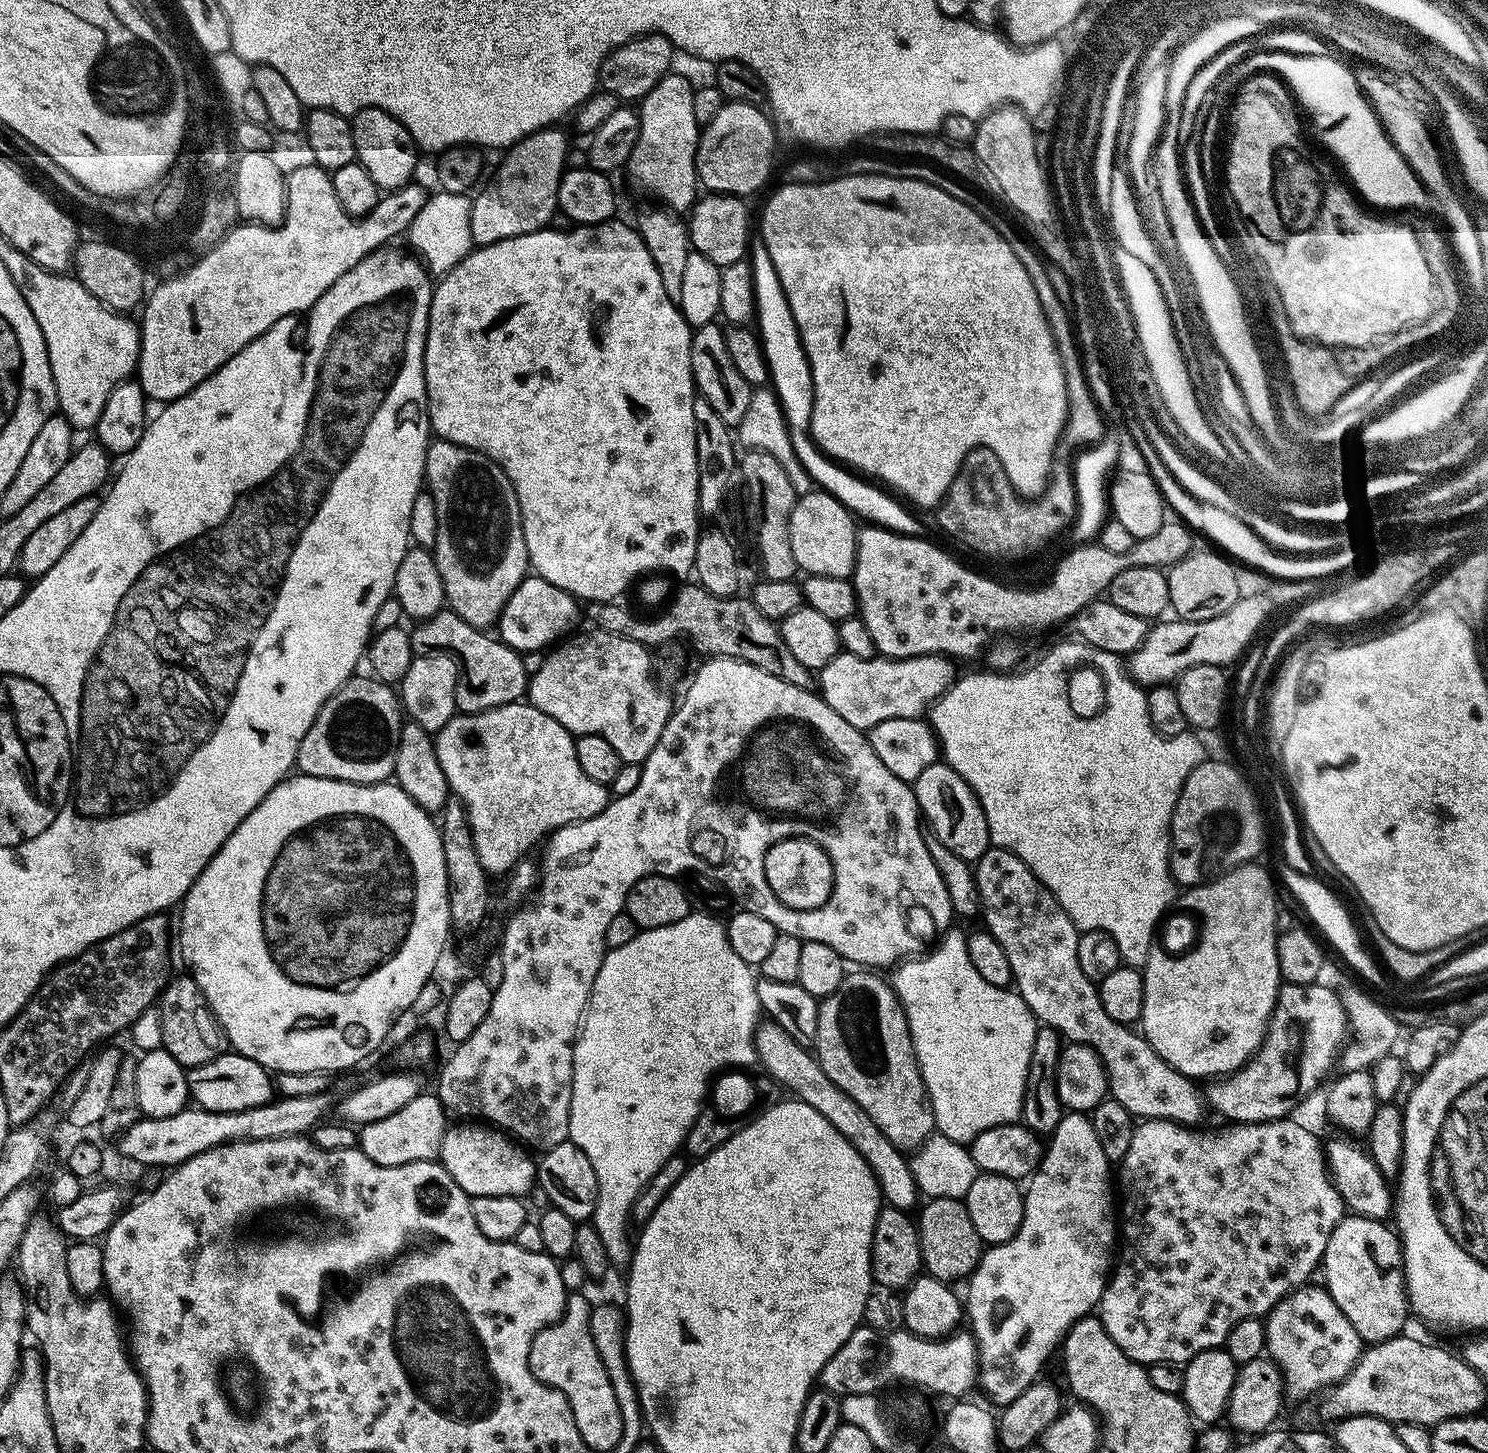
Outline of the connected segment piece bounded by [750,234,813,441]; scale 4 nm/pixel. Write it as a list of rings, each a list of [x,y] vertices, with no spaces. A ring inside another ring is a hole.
[[[758,234],[750,240],[750,263],[755,276],[756,326],[768,362],[770,384],[783,406],[789,436],[792,441],[798,440],[800,434],[809,433],[812,422],[813,384],[808,359],[802,350],[784,287],[778,279],[776,264],[770,261],[769,250]]]

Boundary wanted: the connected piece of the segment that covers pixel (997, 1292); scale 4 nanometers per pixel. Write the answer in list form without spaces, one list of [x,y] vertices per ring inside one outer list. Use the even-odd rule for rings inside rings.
[[[1065,1111],[1058,1126],[1050,1133],[1047,1141],[1044,1157],[1040,1159],[1039,1166],[1032,1173],[1026,1184],[1024,1192],[1024,1217],[1022,1226],[1010,1238],[1001,1244],[993,1244],[985,1247],[980,1253],[980,1261],[976,1263],[976,1269],[971,1276],[967,1277],[966,1285],[972,1292],[980,1292],[980,1329],[975,1329],[976,1347],[980,1357],[978,1369],[978,1388],[984,1391],[991,1403],[996,1406],[1003,1406],[1014,1402],[1031,1384],[1037,1383],[1040,1371],[1044,1368],[1044,1362],[1052,1351],[1061,1347],[1063,1338],[1083,1316],[1089,1315],[1099,1305],[1104,1293],[1105,1283],[1110,1275],[1110,1269],[1114,1264],[1114,1249],[1118,1244],[1118,1200],[1114,1195],[1114,1168],[1109,1164],[1106,1154],[1102,1154],[1102,1145],[1098,1143],[1098,1134],[1094,1134],[1094,1126],[1091,1119],[1083,1112]]]

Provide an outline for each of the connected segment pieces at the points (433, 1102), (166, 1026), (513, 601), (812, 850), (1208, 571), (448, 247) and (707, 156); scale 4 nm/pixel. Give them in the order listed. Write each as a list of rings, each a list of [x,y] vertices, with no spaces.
[[[421,1094],[418,1098],[414,1098],[414,1102],[402,1106],[402,1110],[398,1110],[398,1114],[390,1114],[390,1118],[382,1118],[382,1122],[370,1122],[363,1125],[358,1132],[358,1147],[366,1154],[366,1158],[378,1162],[378,1166],[402,1166],[406,1162],[436,1160],[440,1155],[442,1138],[446,1131],[444,1119],[446,1119],[446,1113],[440,1104],[439,1096]]]
[[[173,975],[158,997],[158,1007],[162,1018],[162,1045],[172,1057],[183,1064],[185,1069],[196,1068],[210,1062],[226,1048],[224,1029],[212,1015],[212,1008],[206,1002],[202,990],[191,975]]]
[[[529,574],[524,577],[518,590],[510,594],[506,606],[500,611],[499,639],[521,654],[544,652],[551,649],[557,642],[563,641],[577,627],[575,624],[582,620],[582,608],[579,606],[581,607],[577,597],[546,582],[541,576]]]
[[[807,836],[777,840],[767,850],[763,869],[774,896],[794,910],[817,909],[826,904],[833,892],[833,863],[824,848]]]
[[[1193,550],[1167,569],[1170,608],[1181,620],[1218,618],[1218,614],[1226,614],[1226,610],[1230,610],[1230,606],[1234,606],[1242,595],[1240,584],[1236,581],[1236,572],[1232,569],[1233,561],[1225,558],[1219,551],[1211,551]]]
[[[443,190],[429,195],[426,206],[418,210],[418,214],[410,222],[406,239],[407,247],[418,257],[421,264],[428,269],[433,277],[444,276],[462,258],[466,258],[472,251],[472,235],[470,234],[470,214],[472,213],[472,200],[463,192],[445,192]]]
[[[726,102],[711,122],[703,125],[696,151],[696,174],[709,193],[748,198],[767,182],[772,172],[772,147],[778,136],[773,121],[760,111],[754,104]]]

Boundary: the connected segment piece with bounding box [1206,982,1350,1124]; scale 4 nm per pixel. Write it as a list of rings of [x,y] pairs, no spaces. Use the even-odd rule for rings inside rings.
[[[1324,982],[1314,984],[1281,983],[1280,993],[1268,1023],[1268,1032],[1264,1036],[1264,1041],[1260,1043],[1260,1048],[1251,1060],[1247,1060],[1232,1075],[1213,1079],[1207,1085],[1207,1087],[1209,1086],[1206,1088],[1207,1107],[1211,1111],[1213,1108],[1218,1115],[1225,1116],[1225,1121],[1234,1124],[1261,1124],[1291,1117],[1295,1113],[1292,1111],[1320,1083],[1323,1085],[1333,1075],[1332,1067],[1337,1067],[1342,1045],[1349,1032],[1347,1012],[1343,1008],[1341,993],[1336,988],[1335,990],[1327,988]]]

